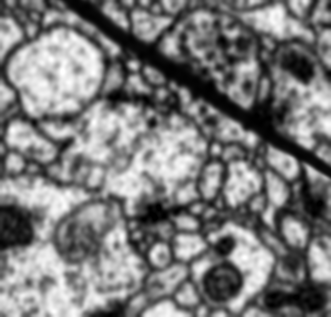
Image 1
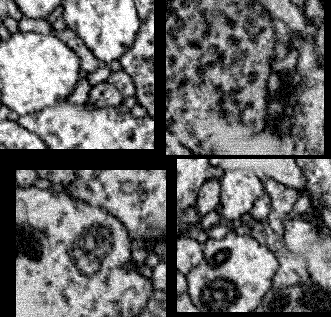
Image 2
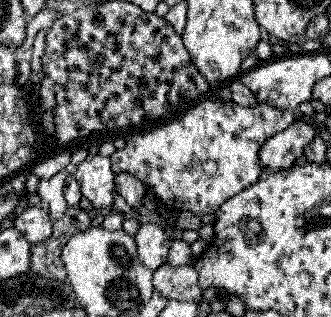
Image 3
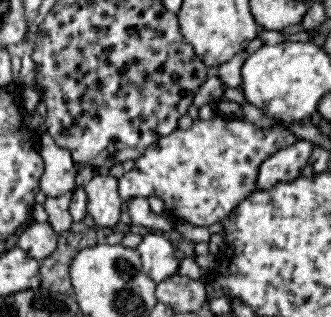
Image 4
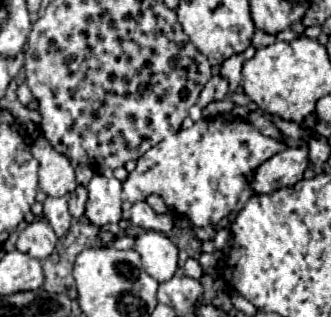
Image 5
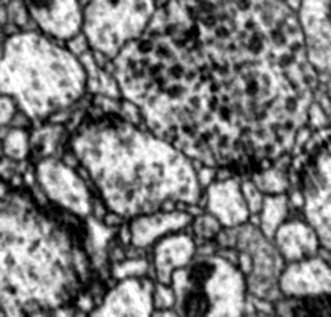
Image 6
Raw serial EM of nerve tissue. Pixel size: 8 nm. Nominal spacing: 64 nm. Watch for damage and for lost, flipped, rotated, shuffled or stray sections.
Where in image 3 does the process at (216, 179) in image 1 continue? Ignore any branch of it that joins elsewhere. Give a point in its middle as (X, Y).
(132, 191)

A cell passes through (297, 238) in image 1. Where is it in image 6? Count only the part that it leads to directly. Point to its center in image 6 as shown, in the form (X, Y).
(296, 241)

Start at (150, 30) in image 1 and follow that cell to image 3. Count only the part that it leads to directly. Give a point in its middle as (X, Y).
(176, 14)

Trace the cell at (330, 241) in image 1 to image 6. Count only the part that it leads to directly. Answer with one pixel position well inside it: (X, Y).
(312, 278)

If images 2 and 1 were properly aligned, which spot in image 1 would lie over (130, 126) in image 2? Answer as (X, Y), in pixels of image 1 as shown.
(155, 119)

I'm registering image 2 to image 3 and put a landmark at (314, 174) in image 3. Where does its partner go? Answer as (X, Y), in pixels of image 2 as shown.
(27, 195)

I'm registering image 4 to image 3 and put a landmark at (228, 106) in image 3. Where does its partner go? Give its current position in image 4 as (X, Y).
(234, 122)

